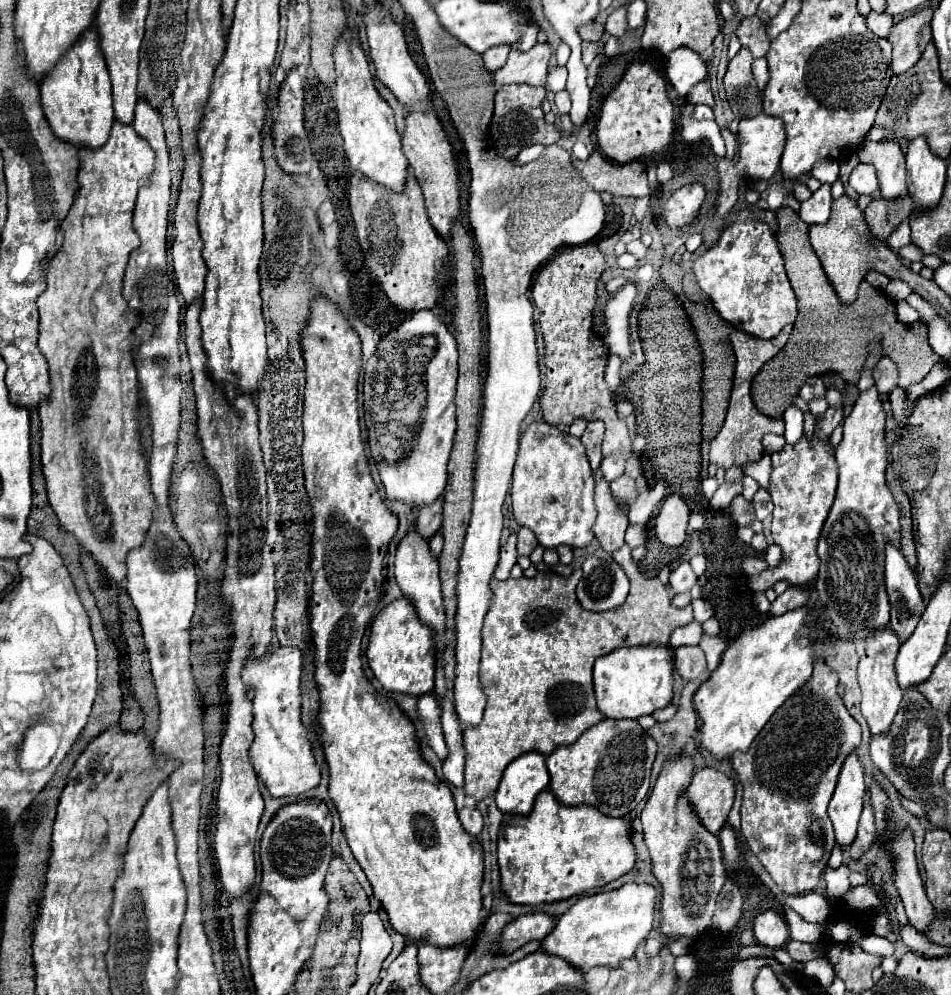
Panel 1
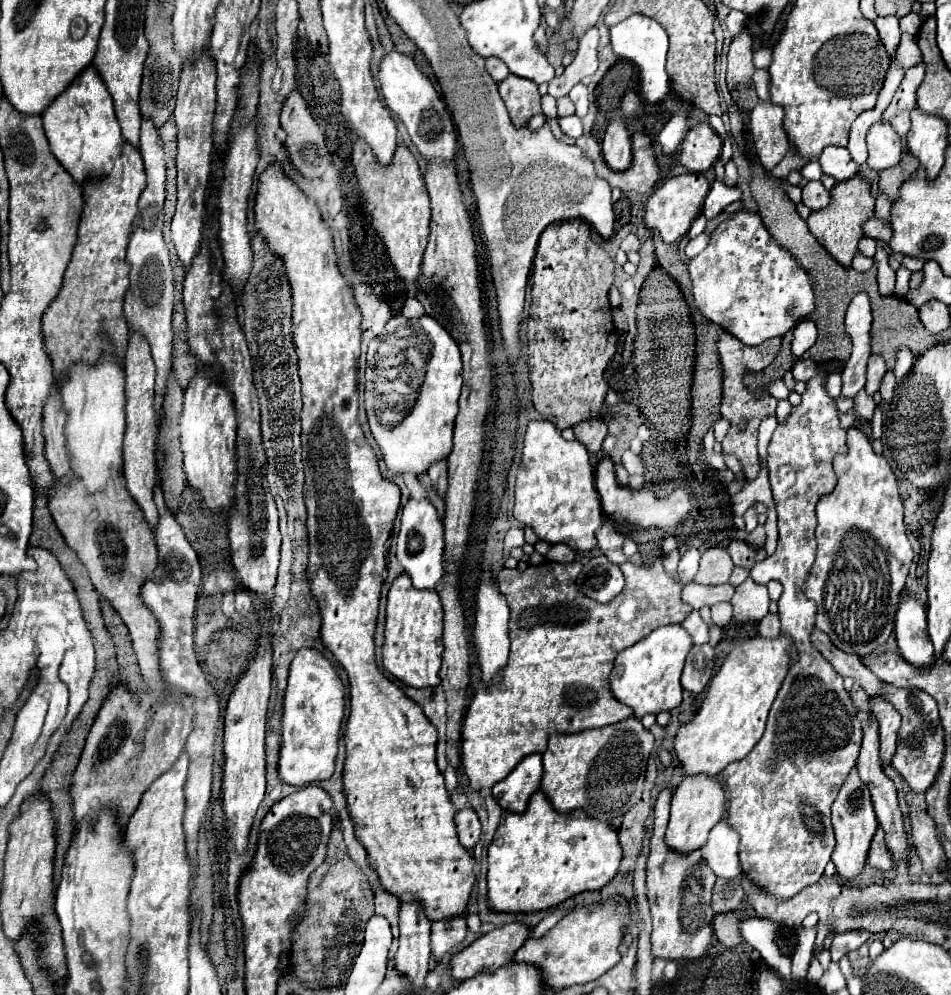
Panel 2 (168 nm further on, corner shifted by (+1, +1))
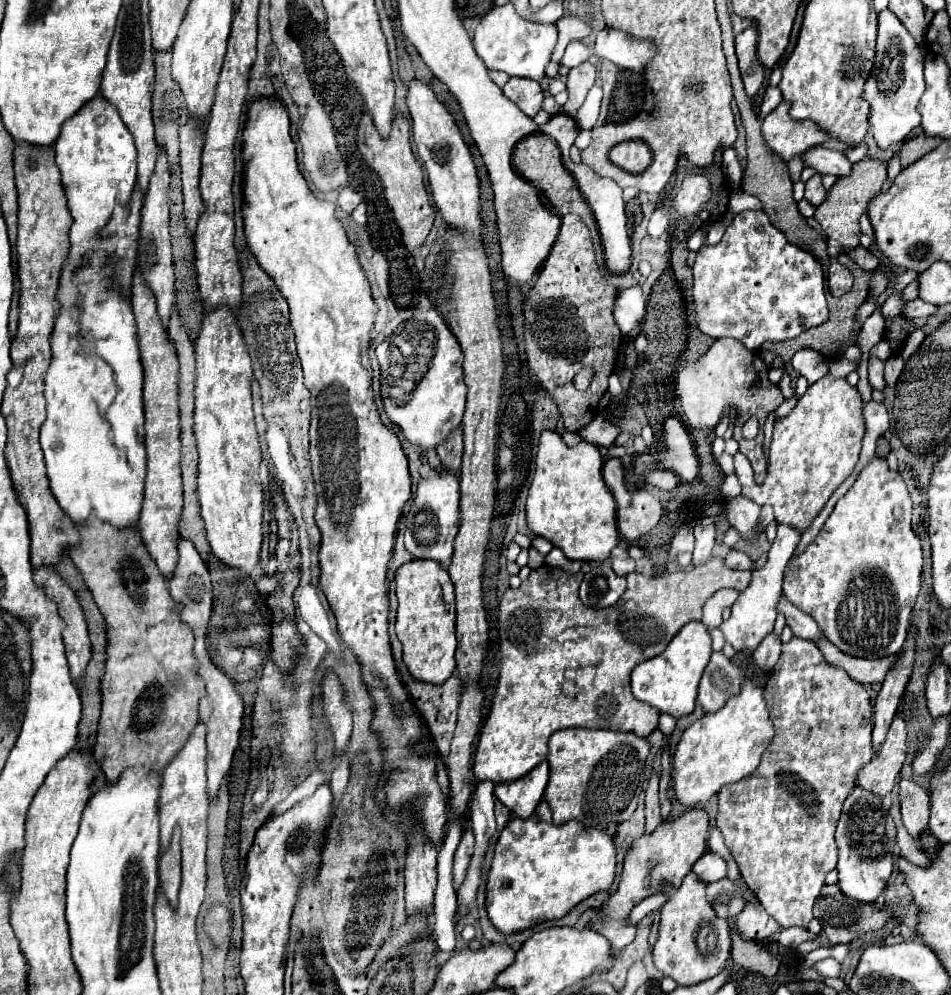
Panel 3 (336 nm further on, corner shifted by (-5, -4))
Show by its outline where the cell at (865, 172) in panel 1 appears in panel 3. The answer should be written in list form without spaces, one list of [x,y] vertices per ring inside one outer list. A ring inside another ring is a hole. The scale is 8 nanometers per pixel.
[[[810,149],[802,155],[804,163],[814,167],[822,175],[834,175],[834,177],[848,177],[852,173],[852,163],[842,151],[832,151],[832,149]]]

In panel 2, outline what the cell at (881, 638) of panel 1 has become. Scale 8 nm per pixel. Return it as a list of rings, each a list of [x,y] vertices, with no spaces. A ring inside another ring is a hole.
[[[872,698],[870,708],[880,726],[880,762],[884,766],[892,760],[892,756],[896,752],[900,712],[896,708],[892,708],[892,704],[888,704],[886,700],[880,700],[880,698]]]

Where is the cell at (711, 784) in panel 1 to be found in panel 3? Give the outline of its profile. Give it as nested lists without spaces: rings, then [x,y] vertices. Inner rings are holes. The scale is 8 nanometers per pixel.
[[[694,807],[694,809],[682,813],[680,817],[672,819],[672,821],[664,821],[664,823],[660,823],[660,825],[652,831],[652,835],[642,835],[642,837],[632,845],[632,849],[630,849],[628,855],[626,855],[624,871],[622,871],[622,877],[620,877],[620,887],[618,887],[618,891],[616,891],[616,893],[610,897],[610,901],[602,907],[602,911],[606,913],[606,919],[604,919],[602,923],[594,923],[594,925],[590,925],[590,929],[602,933],[602,935],[610,941],[610,945],[612,945],[614,951],[620,951],[620,949],[624,949],[626,945],[630,945],[630,943],[634,941],[634,935],[636,935],[634,925],[628,925],[628,923],[626,923],[626,917],[628,917],[630,909],[632,909],[638,901],[642,901],[644,897],[648,897],[650,889],[652,889],[652,893],[658,893],[662,881],[668,881],[668,883],[672,883],[674,887],[682,883],[682,879],[684,879],[684,877],[690,873],[690,869],[694,867],[694,861],[698,861],[698,857],[702,857],[702,853],[706,853],[708,827],[710,827],[710,815],[708,815],[704,809]],[[648,869],[650,869],[650,877],[652,877],[652,887],[650,887],[650,889],[644,885],[644,877],[648,875]]]

